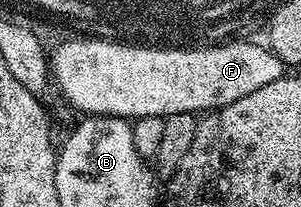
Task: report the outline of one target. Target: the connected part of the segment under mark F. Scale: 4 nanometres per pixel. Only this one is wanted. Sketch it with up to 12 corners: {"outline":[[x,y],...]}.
{"outline":[[254,43],[197,49],[199,65],[147,79],[87,71],[54,49],[67,105],[97,117],[214,111],[285,73]]}

